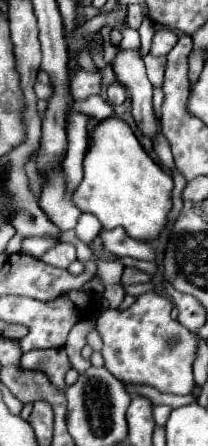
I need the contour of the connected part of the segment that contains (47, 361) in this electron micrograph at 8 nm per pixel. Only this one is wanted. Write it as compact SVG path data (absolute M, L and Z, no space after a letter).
M63 347L59 349L43 349L43 351L29 351L21 357L23 369L43 369L49 379L57 387L65 387L65 373L71 369L71 361Z

